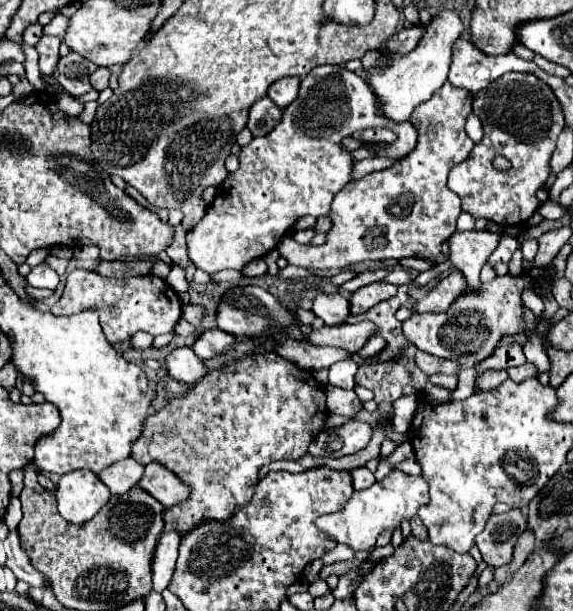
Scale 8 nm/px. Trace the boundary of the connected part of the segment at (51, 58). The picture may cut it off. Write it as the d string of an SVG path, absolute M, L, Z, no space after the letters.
M42 36L40 42L34 46L36 52L40 54L40 74L42 76L54 74L56 64L60 60L58 46L60 46L60 38L56 38L56 36Z

